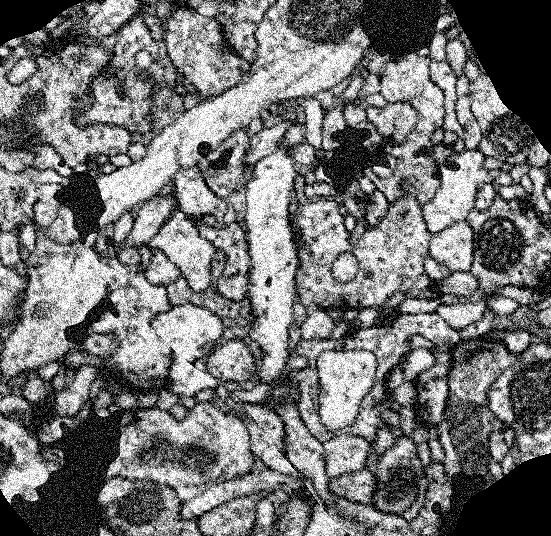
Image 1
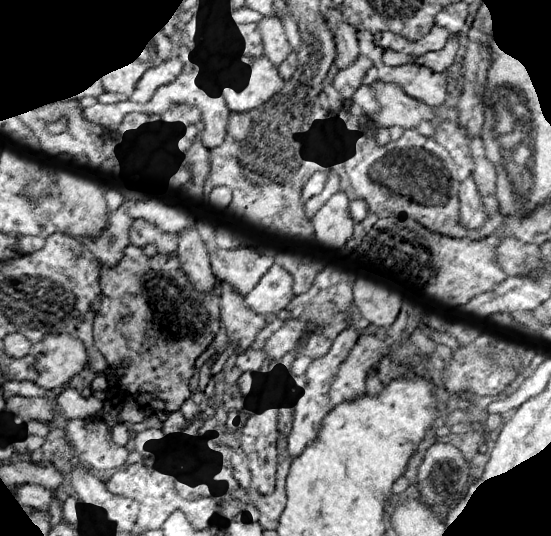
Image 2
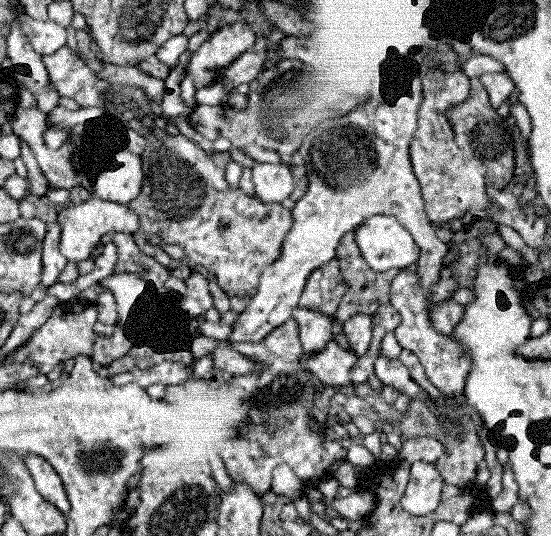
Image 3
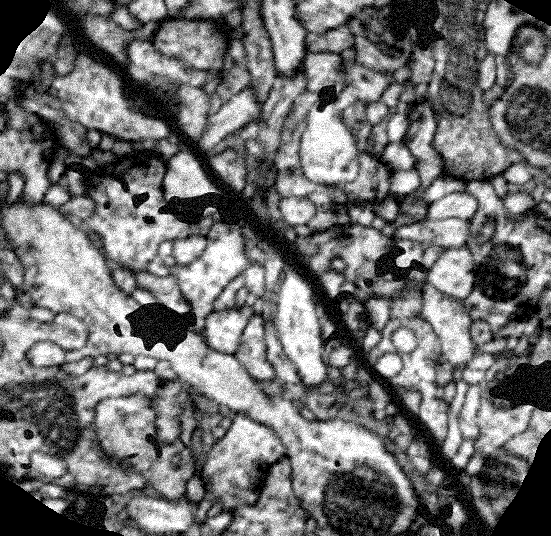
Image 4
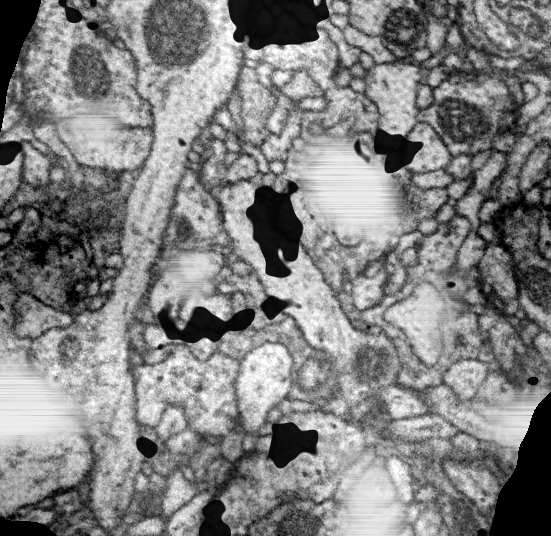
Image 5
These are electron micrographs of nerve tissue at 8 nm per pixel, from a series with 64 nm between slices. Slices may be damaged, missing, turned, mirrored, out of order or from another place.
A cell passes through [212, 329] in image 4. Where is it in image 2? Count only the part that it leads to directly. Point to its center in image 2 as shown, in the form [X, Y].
[272, 293]

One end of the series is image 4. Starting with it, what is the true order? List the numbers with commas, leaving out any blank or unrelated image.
4, 1, 5, 3, 2

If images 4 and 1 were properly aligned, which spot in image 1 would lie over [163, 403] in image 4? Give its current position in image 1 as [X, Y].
[132, 119]

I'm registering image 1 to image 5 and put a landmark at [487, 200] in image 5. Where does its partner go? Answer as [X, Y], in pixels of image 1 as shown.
[475, 327]

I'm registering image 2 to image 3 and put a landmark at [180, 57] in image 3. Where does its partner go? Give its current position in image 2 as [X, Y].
[384, 56]

